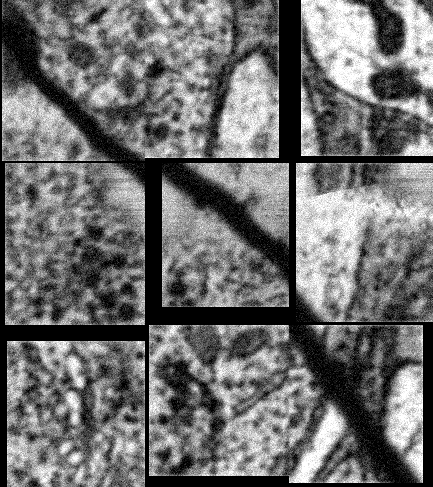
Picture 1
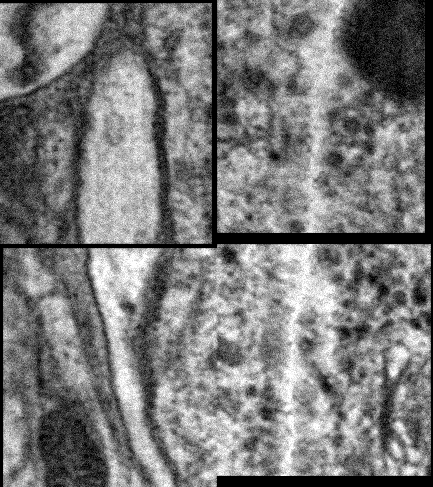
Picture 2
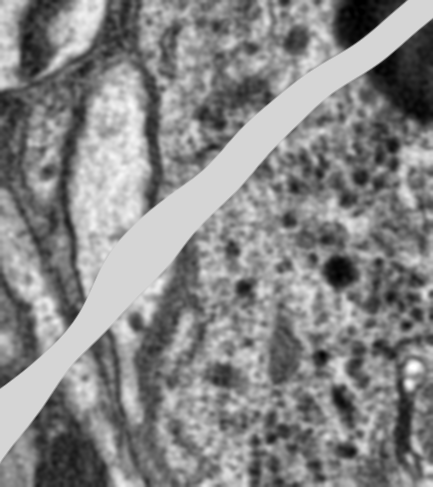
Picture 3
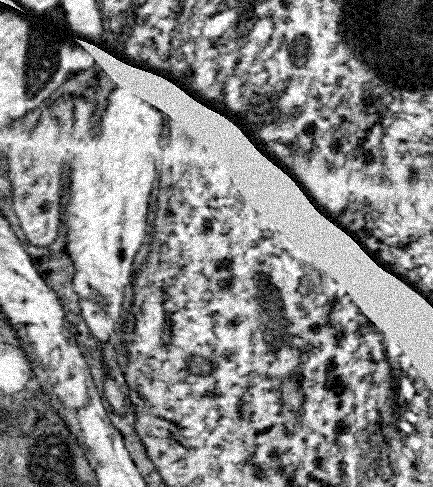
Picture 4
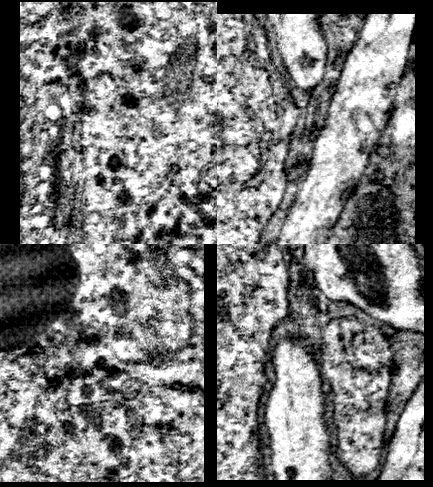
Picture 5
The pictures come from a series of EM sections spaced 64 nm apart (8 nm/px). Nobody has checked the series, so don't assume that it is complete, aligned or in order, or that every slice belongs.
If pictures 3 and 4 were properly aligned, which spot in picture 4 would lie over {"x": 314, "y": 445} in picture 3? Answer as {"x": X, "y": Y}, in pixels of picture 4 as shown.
{"x": 311, "y": 427}

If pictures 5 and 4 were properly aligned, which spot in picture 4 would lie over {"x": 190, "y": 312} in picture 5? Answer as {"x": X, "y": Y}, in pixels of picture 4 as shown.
{"x": 222, "y": 84}

